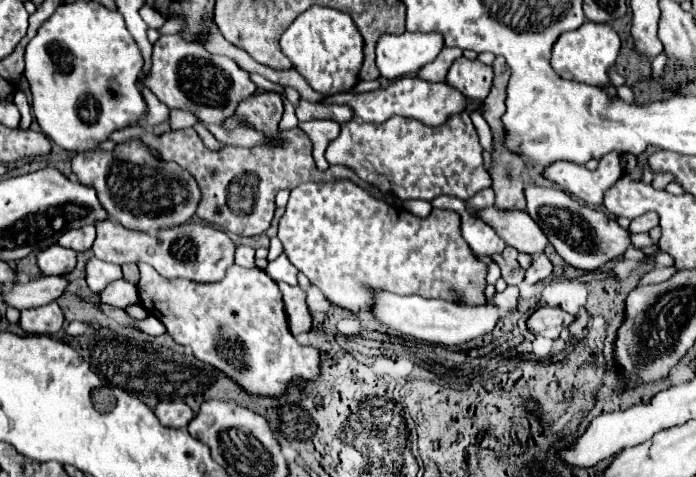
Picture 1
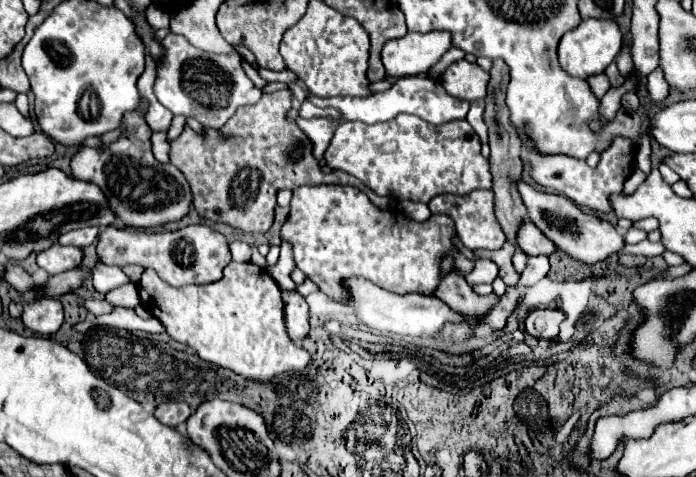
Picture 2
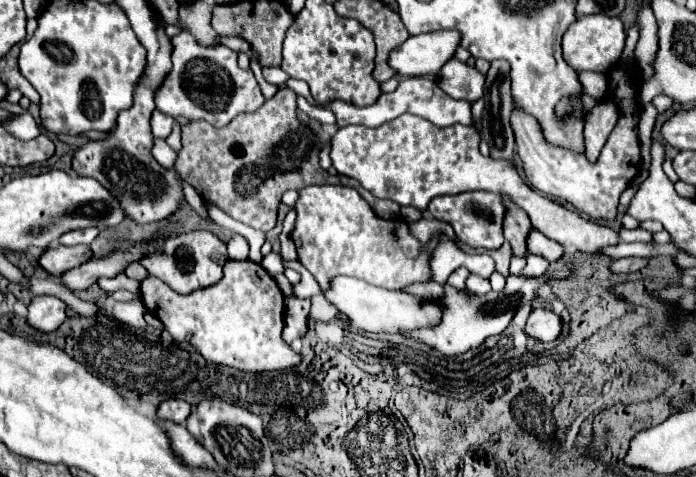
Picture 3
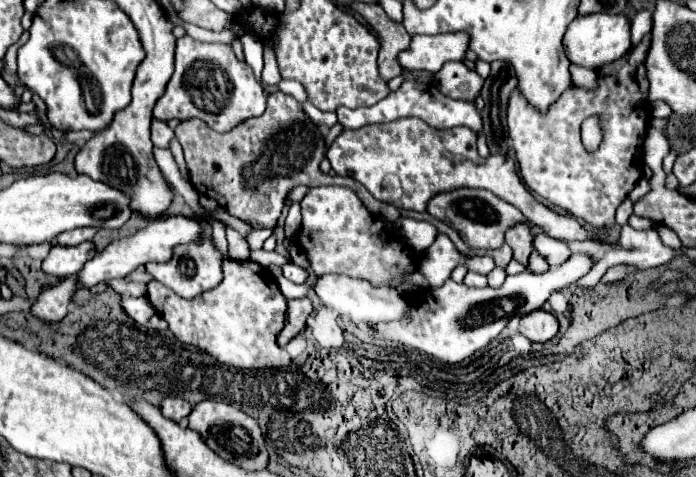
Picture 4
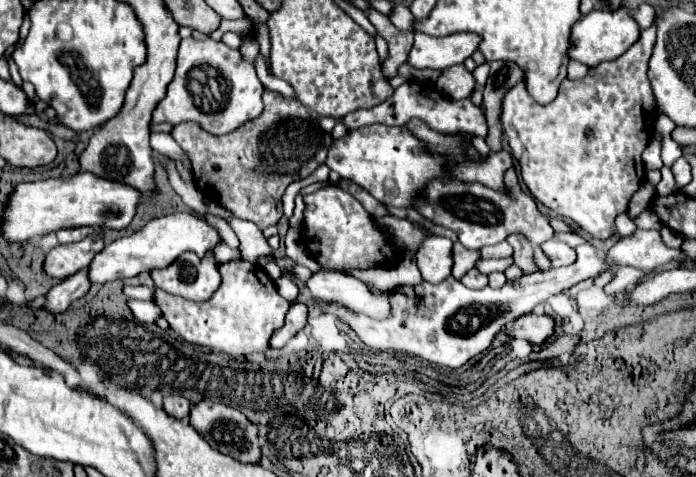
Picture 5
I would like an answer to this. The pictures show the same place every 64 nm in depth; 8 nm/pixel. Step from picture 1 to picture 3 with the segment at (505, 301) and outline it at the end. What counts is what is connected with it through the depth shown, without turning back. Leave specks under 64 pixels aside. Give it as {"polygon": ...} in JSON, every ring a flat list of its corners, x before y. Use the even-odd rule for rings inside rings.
{"polygon":[[458,268,458,270,454,270,454,272,450,274,450,278,448,278,448,282,446,282,446,284,450,284,450,286,456,286,456,288,462,288,462,290,464,290,466,288,465,281,469,275,470,272,468,272,466,268],[420,282,420,284,410,284,406,288,402,288,408,294,420,296,420,298,430,298,430,300,440,300,444,296,444,286,436,284,436,282]]}

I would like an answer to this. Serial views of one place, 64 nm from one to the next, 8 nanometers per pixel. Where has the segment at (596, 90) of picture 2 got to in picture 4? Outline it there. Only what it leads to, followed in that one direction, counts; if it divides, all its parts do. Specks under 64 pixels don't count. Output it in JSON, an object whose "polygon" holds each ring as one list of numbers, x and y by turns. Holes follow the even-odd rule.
{"polygon":[[570,64,570,74,572,74,572,82,576,86,582,88,592,88,592,84,596,84,596,72,590,68,582,68,576,64]]}

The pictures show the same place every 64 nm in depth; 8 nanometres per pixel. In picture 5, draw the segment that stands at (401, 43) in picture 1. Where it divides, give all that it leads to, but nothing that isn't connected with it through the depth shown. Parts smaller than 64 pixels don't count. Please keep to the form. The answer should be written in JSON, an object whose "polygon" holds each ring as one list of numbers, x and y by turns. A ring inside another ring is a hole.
{"polygon":[[416,32,414,48,408,56,408,64,414,68,436,68,446,70,454,64,462,64,470,58,480,44,480,36,472,32,458,32,450,36,430,36]]}

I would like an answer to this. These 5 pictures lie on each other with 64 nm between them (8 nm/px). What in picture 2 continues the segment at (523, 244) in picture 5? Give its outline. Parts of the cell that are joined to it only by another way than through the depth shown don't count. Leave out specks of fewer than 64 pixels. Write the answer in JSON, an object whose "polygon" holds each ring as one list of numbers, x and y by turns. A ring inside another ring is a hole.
{"polygon":[[494,60,492,68,490,68,490,82,488,82,488,92,484,102,486,102,486,110,484,110,484,122,488,126,488,144,490,144,490,166,492,166,492,174,494,174,494,194,496,194,496,216,498,222,506,234,506,240,518,248,516,244,516,232,522,226,524,220,528,220,528,212,524,208,524,202,520,200,514,180,520,178,522,174,522,160,520,160,520,152,522,152,522,142,518,138,518,132,514,128,514,124,510,122,510,110,506,106,506,86,510,82,508,76,508,66,504,60]]}

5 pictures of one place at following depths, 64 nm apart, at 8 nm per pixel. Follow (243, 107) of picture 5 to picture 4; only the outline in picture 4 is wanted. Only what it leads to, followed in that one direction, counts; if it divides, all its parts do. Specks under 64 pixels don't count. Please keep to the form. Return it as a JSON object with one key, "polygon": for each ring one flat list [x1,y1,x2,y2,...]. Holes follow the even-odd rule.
{"polygon":[[188,34,176,42,176,70,164,96,154,106,156,120,200,118,216,132,228,132,246,118,260,116,266,108,266,94,254,70,236,58,228,44,196,42]]}

